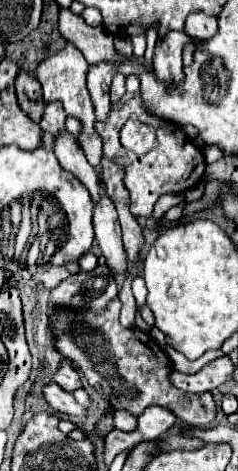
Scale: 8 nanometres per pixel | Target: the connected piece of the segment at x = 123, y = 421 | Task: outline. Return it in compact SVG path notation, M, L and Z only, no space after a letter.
M125 410L114 411L114 426L122 431L133 431L137 425L137 418Z

